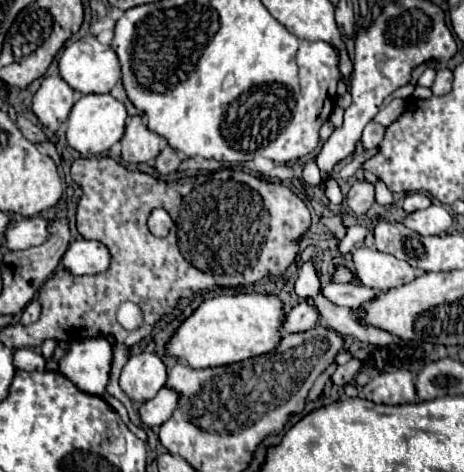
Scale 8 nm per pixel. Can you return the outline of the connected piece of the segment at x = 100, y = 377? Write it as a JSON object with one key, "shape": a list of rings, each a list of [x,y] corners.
{"shape":[[[106,337],[72,341],[58,361],[58,371],[78,389],[102,397],[106,393],[112,369],[114,343]]]}

